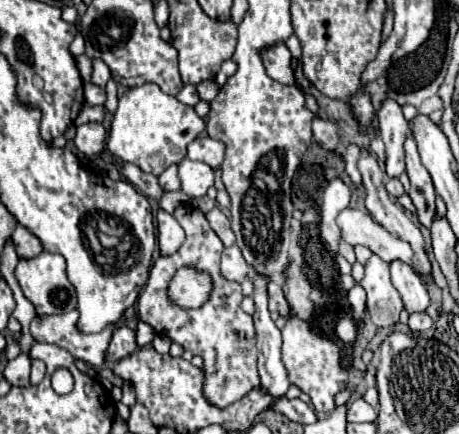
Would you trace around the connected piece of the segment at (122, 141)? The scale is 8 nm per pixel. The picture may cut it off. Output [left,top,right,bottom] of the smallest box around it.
[107,83,205,175]

